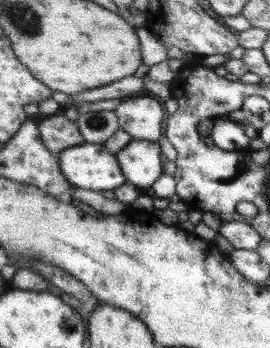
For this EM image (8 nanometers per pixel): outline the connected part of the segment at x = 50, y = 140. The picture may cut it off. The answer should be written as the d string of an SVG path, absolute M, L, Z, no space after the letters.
M63 115L48 116L36 124L41 142L54 156L63 149L84 143L75 122Z

